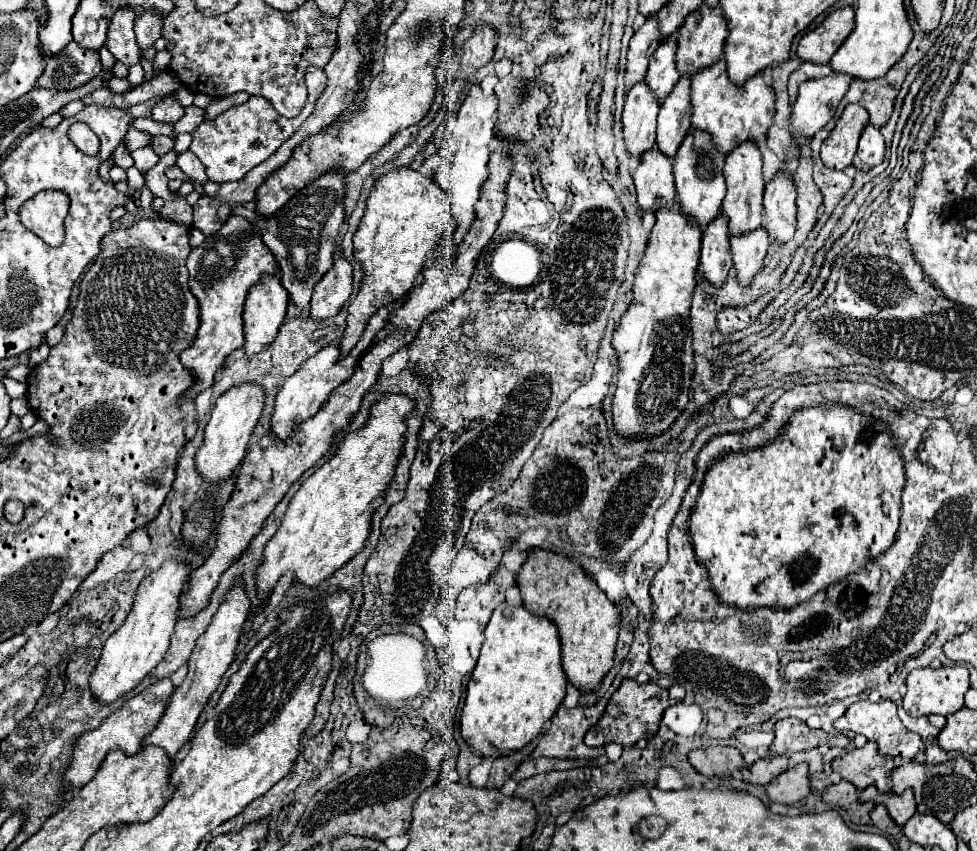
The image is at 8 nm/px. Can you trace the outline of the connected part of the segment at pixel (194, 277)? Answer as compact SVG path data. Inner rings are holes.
M232 216L216 236L206 238L202 246L194 248L186 266L190 270L190 292L200 306L200 326L192 346L180 354L180 362L194 376L194 384L182 394L182 398L196 398L204 388L214 384L214 376L222 370L228 354L244 346L242 306L246 294L264 274L278 274L278 266L272 252L262 242L260 232L252 230L242 216Z

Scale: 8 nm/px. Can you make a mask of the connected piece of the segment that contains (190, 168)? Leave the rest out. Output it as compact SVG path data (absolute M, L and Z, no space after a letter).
M190 150L178 154L178 162L176 162L176 166L178 166L190 180L196 180L196 182L200 182L200 184L206 182L204 166L202 166L202 162L200 162Z

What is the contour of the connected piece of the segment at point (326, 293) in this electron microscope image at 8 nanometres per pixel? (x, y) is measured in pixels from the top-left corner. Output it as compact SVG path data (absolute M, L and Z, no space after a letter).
M340 252L334 254L334 266L324 274L324 280L316 286L310 304L310 318L328 320L334 318L352 292L352 266Z

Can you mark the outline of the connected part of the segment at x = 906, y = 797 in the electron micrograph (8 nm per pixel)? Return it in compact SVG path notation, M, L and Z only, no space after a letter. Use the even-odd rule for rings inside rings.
M908 788L902 794L888 794L884 798L884 804L890 812L890 816L894 818L894 822L898 826L904 826L914 814L916 814L916 800L914 800L914 790Z

